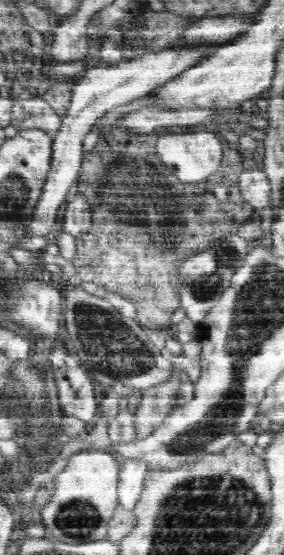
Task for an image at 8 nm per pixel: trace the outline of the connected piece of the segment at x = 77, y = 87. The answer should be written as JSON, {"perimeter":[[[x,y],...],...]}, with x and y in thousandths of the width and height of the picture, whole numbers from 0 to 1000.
{"perimeter":[[[602,83],[563,94],[528,94],[507,97],[479,108],[430,108],[401,117],[366,114],[324,114],[338,123],[317,123],[296,130],[296,141],[264,144],[254,151],[254,177],[239,205],[218,211],[211,231],[194,238],[183,254],[180,303],[169,314],[162,333],[155,333],[144,357],[120,371],[120,391],[106,396],[92,411],[92,429],[113,425],[155,425],[183,416],[204,378],[225,368],[246,350],[261,324],[275,321],[282,310],[282,292],[292,288],[296,247],[317,238],[324,227],[345,213],[359,213],[370,204],[405,193],[444,189],[479,177],[500,177],[535,157],[577,151],[599,141],[620,141],[648,126],[687,119],[704,108],[739,99],[754,85],[704,83],[683,86],[637,86],[637,83]]]}

